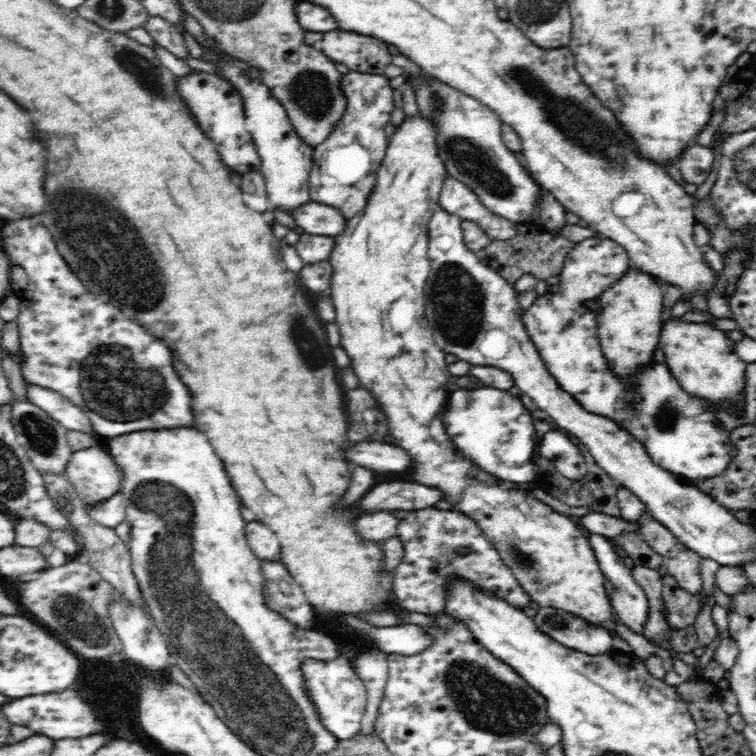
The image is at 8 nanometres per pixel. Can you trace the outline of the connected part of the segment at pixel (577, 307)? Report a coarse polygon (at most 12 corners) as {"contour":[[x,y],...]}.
{"contour":[[608,238],[576,244],[561,291],[521,316],[549,373],[690,483],[735,452],[714,404],[666,364],[619,378],[593,304],[628,273]]}

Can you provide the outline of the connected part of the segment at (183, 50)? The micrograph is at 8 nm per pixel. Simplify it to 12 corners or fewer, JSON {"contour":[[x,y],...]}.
{"contour":[[148,16],[144,28],[155,44],[180,60],[189,51],[182,24],[174,26],[159,16]]}

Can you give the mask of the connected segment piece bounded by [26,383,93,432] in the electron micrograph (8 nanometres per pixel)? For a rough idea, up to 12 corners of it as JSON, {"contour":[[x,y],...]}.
{"contour":[[30,383],[29,403],[68,430],[92,432],[86,413],[61,394]]}

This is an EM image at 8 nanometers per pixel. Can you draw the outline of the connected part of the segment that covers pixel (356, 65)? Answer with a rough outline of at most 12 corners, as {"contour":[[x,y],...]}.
{"contour":[[340,29],[316,49],[336,64],[382,75],[393,58],[384,41]]}

